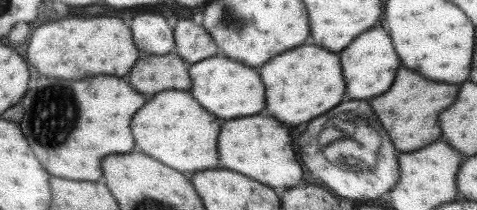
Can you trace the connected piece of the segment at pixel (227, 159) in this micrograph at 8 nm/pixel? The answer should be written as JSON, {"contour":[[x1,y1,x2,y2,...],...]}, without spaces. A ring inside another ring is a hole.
{"contour":[[252,115,246,119,224,121,218,135,218,159,222,167,242,173,266,187,286,189,302,179,302,165,296,161,292,139,280,121,272,117]]}

